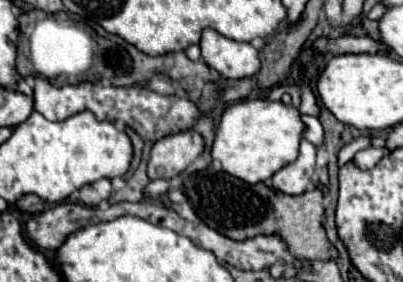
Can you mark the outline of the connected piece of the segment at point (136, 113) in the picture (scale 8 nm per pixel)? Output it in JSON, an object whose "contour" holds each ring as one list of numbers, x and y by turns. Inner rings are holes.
{"contour":[[34,78,34,108,48,120,64,120,72,114,90,110,98,120,122,120,126,126,134,128,144,140,160,140,164,136,190,130,192,124,200,118,200,110,188,98,178,96,160,96,142,86,116,88,102,86,92,82,82,82,76,86,54,86,46,78]]}

